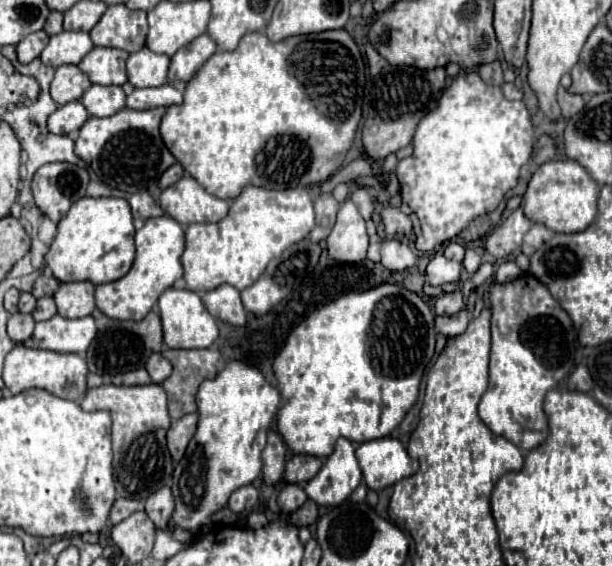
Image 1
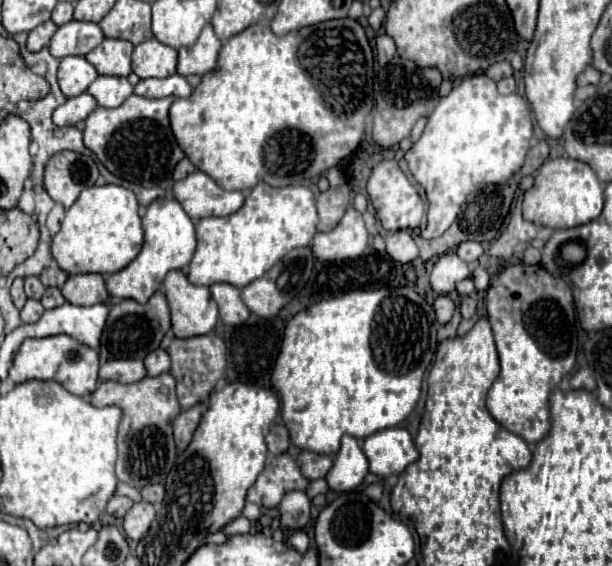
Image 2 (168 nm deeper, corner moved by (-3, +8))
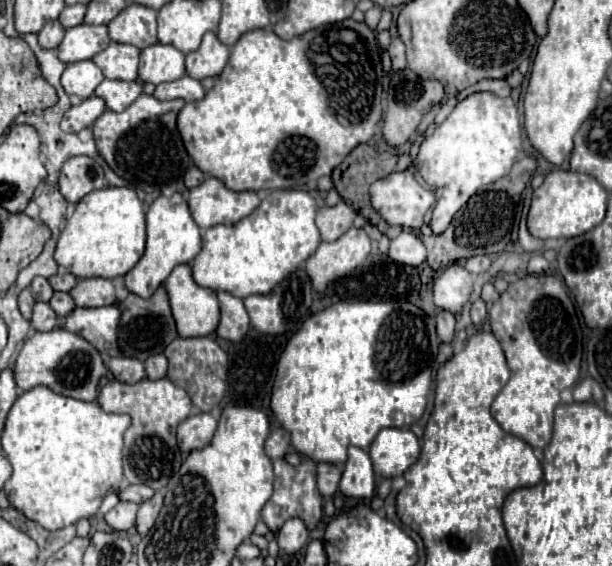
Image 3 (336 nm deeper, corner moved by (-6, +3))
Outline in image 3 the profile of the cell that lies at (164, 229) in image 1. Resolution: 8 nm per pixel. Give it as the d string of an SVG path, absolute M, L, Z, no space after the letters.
M178 192L174 196L170 196L170 198L158 196L152 202L152 206L150 206L150 210L146 214L146 230L148 230L146 252L138 260L138 264L124 276L124 286L128 288L128 292L138 294L140 298L150 298L150 294L154 294L154 290L170 276L170 272L176 266L192 262L194 256L202 248L200 228L192 220L188 204L182 198L182 194L178 194Z

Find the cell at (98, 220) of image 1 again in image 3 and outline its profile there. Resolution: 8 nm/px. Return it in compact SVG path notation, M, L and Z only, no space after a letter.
M108 186L86 194L66 222L54 260L64 266L76 278L116 278L124 276L144 254L146 244L146 222L142 202L132 188Z

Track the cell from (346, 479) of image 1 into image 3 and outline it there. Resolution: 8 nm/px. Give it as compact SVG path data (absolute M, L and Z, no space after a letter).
M350 446L348 460L344 464L344 472L340 478L340 492L348 498L372 498L374 496L374 470L366 450Z

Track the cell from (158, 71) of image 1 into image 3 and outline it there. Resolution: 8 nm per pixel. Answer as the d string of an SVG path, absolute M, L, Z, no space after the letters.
M152 44L142 50L140 54L140 80L162 84L178 80L186 74L184 68L184 54L174 46L166 44Z

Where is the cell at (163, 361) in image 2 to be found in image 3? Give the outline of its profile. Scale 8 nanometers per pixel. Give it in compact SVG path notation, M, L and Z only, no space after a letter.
M156 354L154 358L148 358L144 364L146 364L146 376L148 376L148 380L164 378L166 372L168 372L168 358L164 354Z

